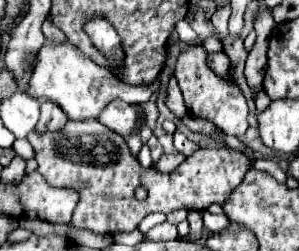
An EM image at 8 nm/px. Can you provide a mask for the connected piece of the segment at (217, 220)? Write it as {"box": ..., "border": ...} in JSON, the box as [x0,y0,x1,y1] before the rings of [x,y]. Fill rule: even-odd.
{"box":[202,210,228,232],"border":[[[202,210],[202,222],[204,222],[204,228],[208,228],[210,232],[218,232],[218,230],[224,230],[224,226],[228,224],[228,218],[224,214],[210,214],[208,210]]]}

